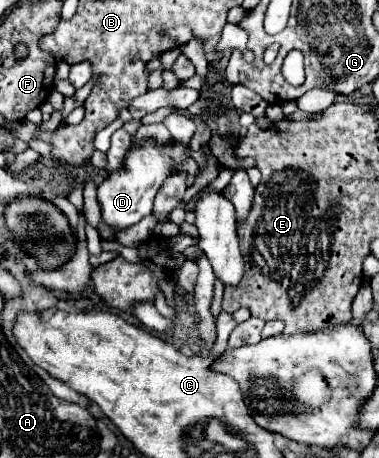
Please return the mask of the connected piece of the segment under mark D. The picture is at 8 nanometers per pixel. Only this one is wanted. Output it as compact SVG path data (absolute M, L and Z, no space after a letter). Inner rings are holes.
M145 143L143 147L131 147L125 155L123 167L113 171L97 189L97 201L101 205L101 215L103 223L109 225L111 229L127 229L135 223L139 223L143 217L151 215L153 209L153 199L161 183L173 173L175 163L183 163L187 159L185 147L175 143L173 147L167 145L155 145L155 143Z

